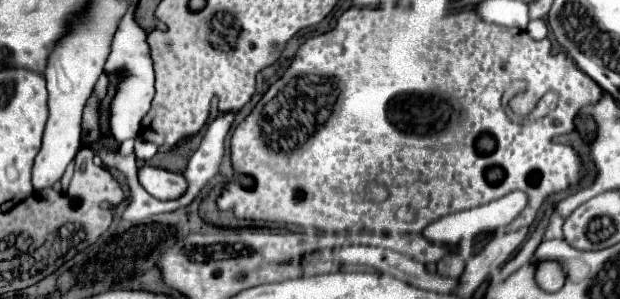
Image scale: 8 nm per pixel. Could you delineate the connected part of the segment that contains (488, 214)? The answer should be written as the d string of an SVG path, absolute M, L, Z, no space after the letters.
M510 192L508 196L490 204L444 216L432 222L422 234L430 242L454 246L464 238L476 236L480 232L494 232L496 228L510 224L524 206L526 196L522 192Z

